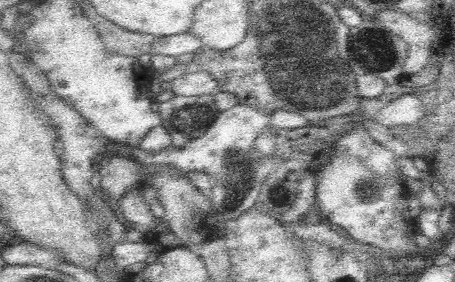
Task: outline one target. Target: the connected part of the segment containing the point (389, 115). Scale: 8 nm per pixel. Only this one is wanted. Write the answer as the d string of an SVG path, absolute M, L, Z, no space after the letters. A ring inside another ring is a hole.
M412 93L402 94L393 102L383 105L374 115L375 122L387 128L404 125L414 125L425 113L423 103Z

